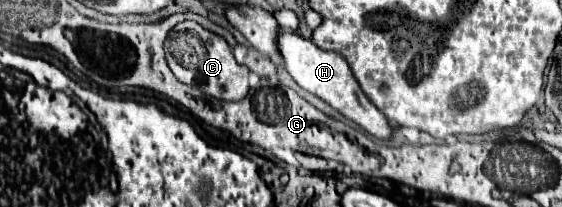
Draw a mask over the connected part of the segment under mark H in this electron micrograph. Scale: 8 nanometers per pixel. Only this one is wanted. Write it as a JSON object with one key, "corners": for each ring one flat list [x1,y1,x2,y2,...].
{"corners":[[279,30,277,38,275,38,275,44,277,44,277,50,283,58,283,64,285,64,287,72,293,76,293,80,303,90,319,96,321,100,331,104,335,110,339,110,345,118,357,122,359,126,363,126,369,134,373,134,377,138,387,138,391,134,389,120,363,94,363,90,357,84,357,80,355,80,349,64,345,62,345,58,341,58,337,52,325,52,319,46,315,46,313,40,307,40,301,34,289,32,289,30]]}

